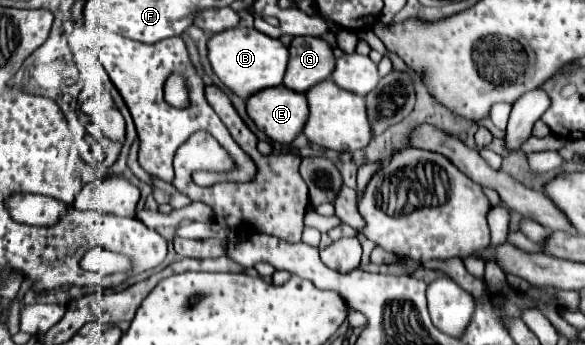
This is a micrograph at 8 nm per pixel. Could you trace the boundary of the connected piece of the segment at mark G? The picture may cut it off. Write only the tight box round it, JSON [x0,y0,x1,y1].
[285,37,335,93]

